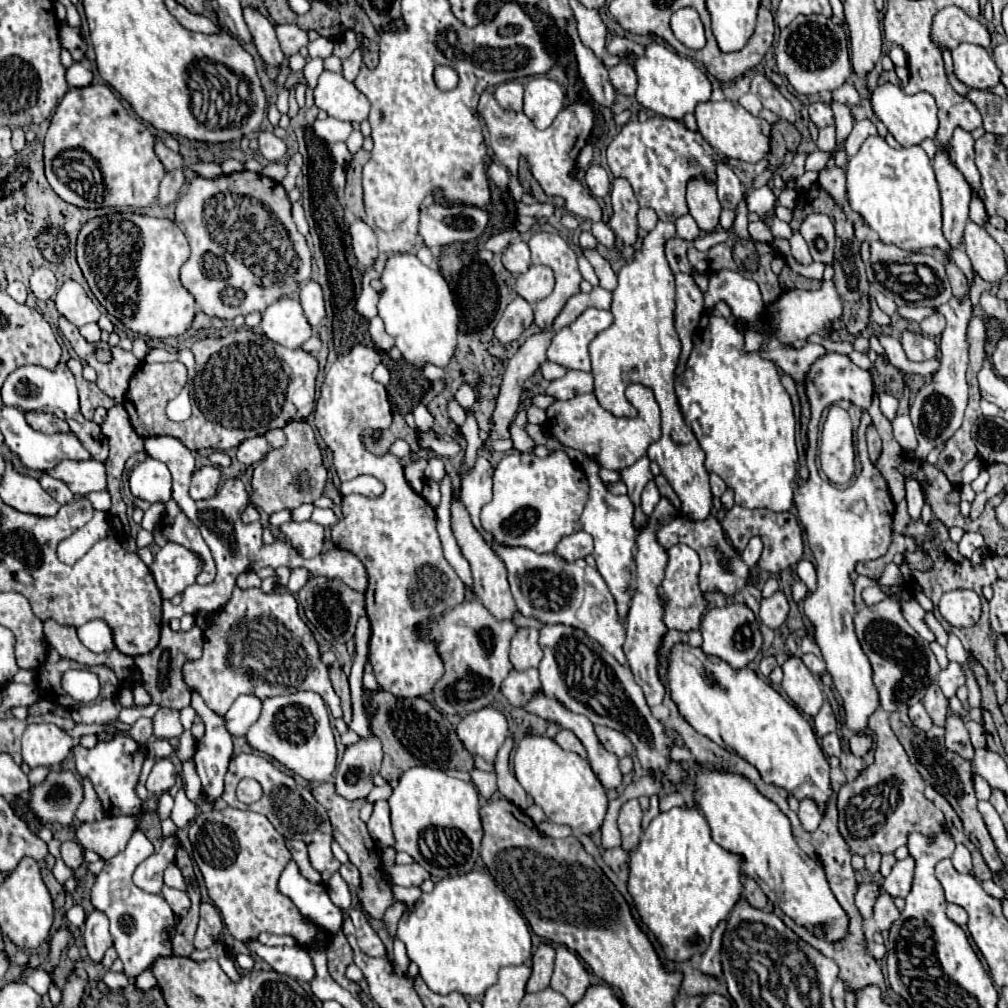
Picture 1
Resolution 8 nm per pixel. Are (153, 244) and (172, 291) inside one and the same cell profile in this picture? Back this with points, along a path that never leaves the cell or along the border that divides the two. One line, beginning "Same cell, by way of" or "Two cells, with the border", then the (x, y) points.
Same cell, by way of (149, 262)

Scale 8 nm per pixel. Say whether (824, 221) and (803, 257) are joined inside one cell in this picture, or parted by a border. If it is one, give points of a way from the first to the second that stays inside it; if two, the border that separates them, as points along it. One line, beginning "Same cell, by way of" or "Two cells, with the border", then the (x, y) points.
Two cells, with the border (798, 231), (808, 244), (813, 261)

